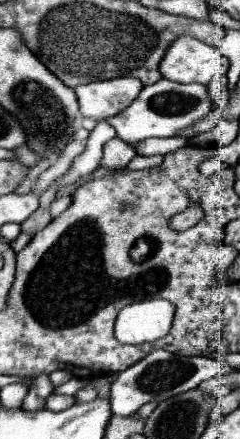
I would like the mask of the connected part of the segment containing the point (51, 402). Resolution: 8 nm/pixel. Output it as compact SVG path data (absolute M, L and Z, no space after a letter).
M50 393L48 395L48 409L50 411L64 411L70 405L74 405L74 397L58 395L58 393Z

